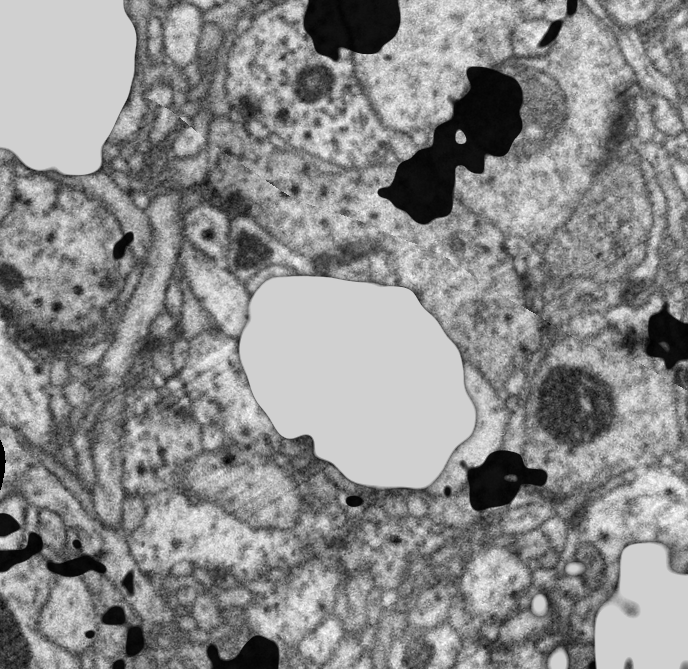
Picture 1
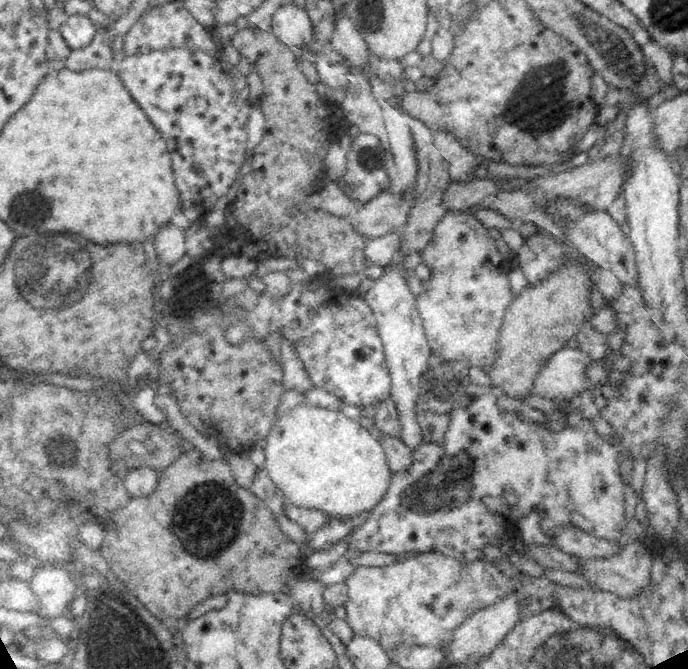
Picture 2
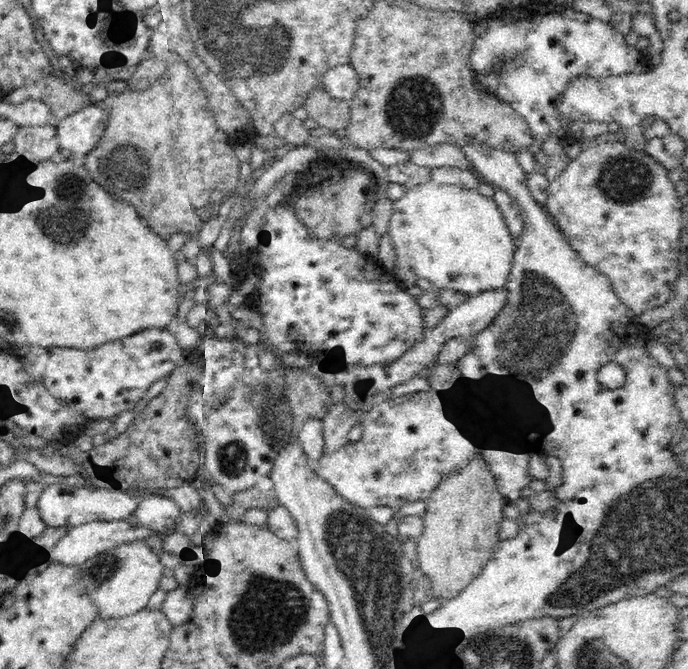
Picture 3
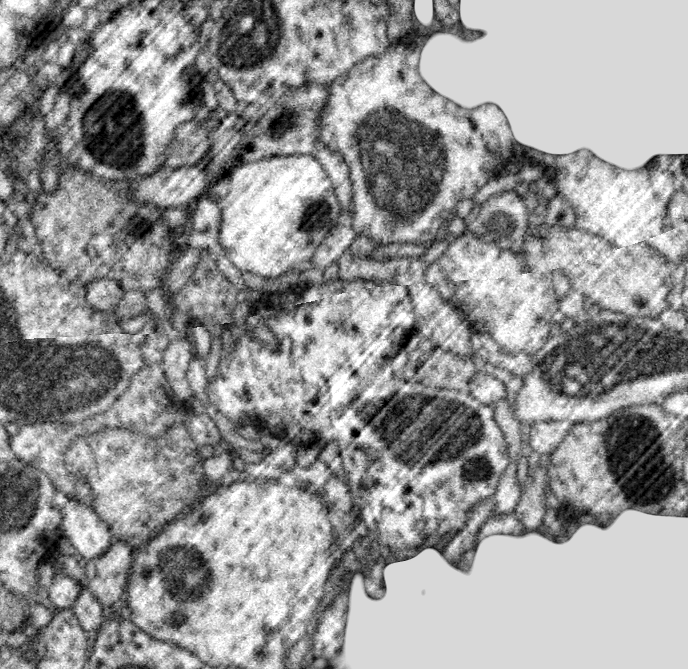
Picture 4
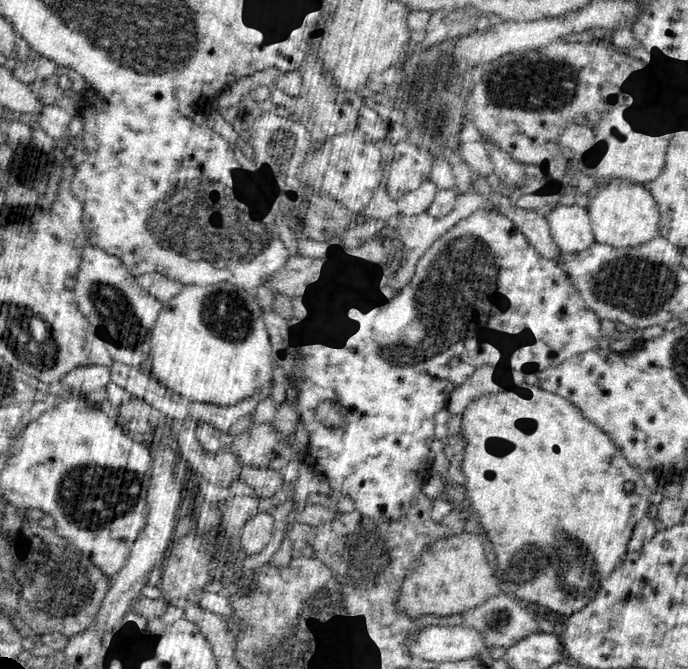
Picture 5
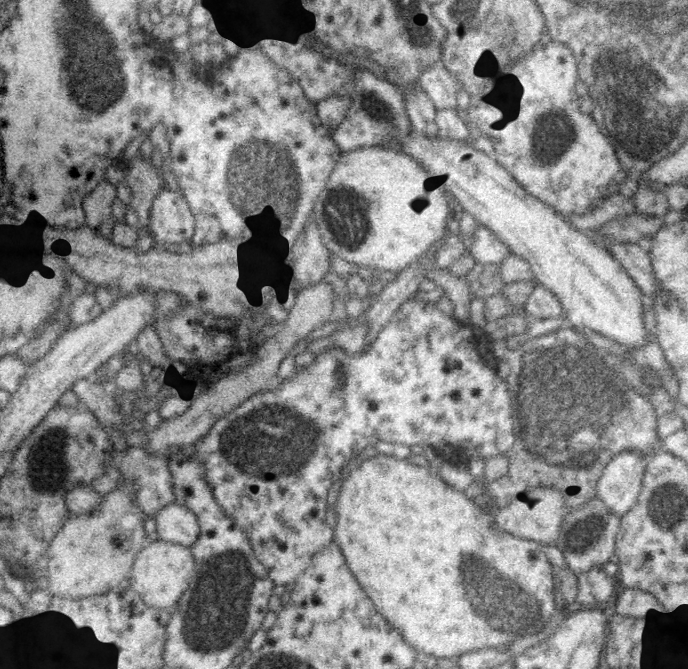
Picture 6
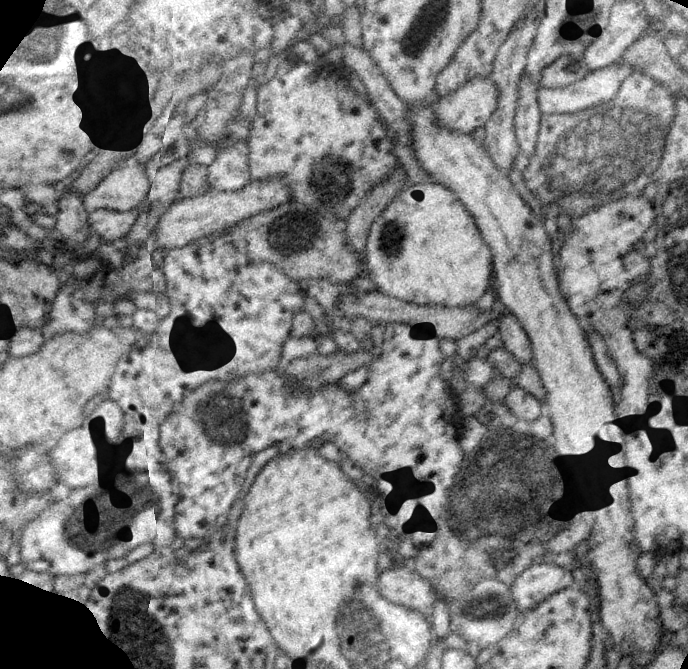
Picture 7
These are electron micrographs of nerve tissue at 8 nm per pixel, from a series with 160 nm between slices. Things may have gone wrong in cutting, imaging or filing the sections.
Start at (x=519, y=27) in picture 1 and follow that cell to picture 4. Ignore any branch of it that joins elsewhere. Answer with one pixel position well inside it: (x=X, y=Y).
(x=91, y=536)

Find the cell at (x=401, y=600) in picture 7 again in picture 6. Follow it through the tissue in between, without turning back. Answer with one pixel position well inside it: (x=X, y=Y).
(x=536, y=515)

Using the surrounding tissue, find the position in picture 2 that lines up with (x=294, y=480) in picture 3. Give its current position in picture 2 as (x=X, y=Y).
(x=427, y=189)

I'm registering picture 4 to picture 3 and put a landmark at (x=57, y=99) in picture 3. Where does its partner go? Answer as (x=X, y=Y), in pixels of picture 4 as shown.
(x=58, y=567)

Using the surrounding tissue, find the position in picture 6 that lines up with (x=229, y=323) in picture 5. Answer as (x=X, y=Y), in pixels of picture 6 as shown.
(x=359, y=220)

